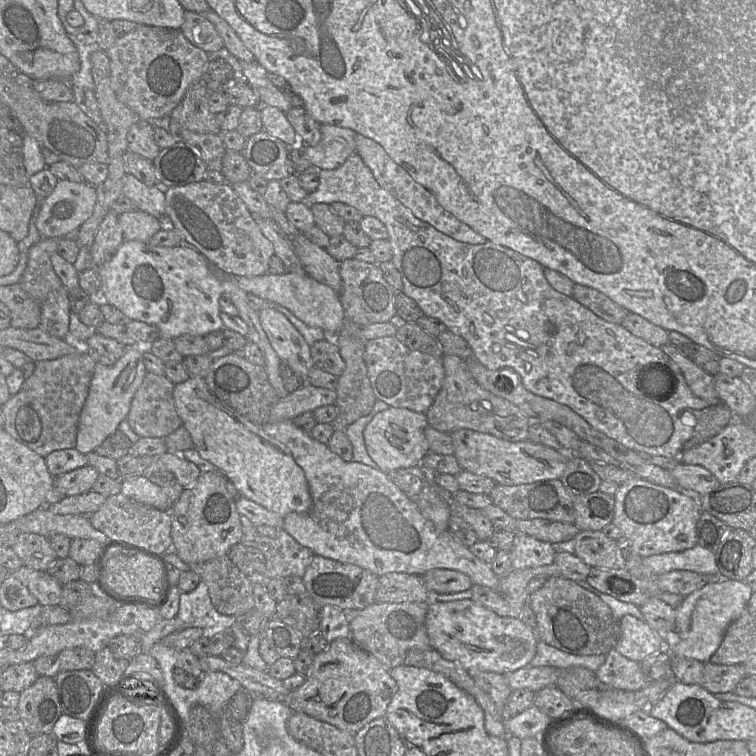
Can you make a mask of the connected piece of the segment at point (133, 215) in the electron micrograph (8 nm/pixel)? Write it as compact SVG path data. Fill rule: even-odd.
M140 210L119 214L118 222L123 230L124 241L148 242L162 228L159 219Z

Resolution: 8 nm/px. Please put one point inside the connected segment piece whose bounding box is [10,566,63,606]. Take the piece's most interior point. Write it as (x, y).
(44, 587)

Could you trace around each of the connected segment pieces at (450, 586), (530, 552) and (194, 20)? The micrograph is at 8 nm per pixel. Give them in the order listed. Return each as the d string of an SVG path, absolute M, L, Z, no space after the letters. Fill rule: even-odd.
M433 569L421 576L426 588L432 594L462 592L474 585L466 574L451 569Z
M516 533L510 553L513 569L535 568L554 563L554 545L526 534Z
M185 10L180 30L191 44L205 52L215 52L224 47L217 29L202 14Z

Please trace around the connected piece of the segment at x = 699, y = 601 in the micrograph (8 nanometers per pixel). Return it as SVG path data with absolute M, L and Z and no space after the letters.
M745 581L707 582L701 589L684 597L675 609L675 632L679 642L673 656L693 658L702 663L710 661L719 648L727 627L736 620L748 604L753 590Z

